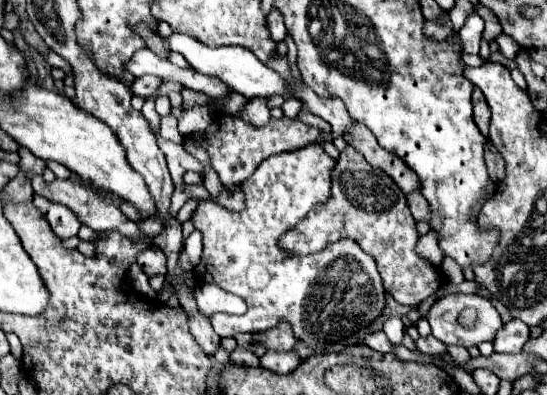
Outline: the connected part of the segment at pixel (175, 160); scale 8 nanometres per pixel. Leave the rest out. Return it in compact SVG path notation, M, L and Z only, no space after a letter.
M157 133L157 143L159 143L161 151L163 151L165 157L167 157L169 171L171 171L171 177L177 189L183 188L183 176L186 171L191 170L203 174L204 167L201 162L195 159L195 157L191 157L181 145L171 143L171 141L165 141L159 133Z

